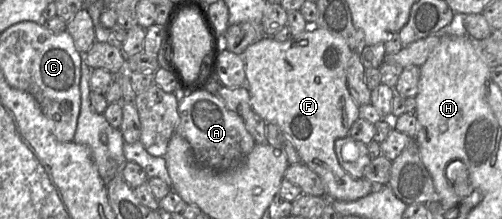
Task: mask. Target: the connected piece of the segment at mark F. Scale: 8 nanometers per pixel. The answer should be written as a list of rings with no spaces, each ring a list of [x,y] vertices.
[[[307,23],[307,30],[285,42],[264,36],[241,54],[252,110],[266,123],[275,124],[284,132],[298,152],[301,162],[321,179],[326,191],[325,196],[330,202],[354,201],[385,186],[374,184],[364,177],[350,176],[340,165],[335,153],[335,141],[346,137],[353,123],[359,119],[359,106],[347,88],[347,67],[352,55],[353,51],[343,38],[318,28],[315,23]]]

